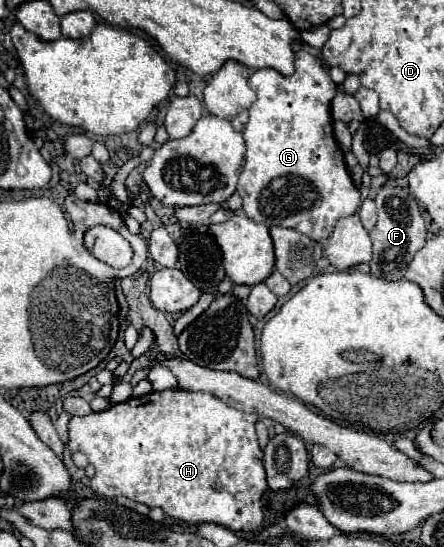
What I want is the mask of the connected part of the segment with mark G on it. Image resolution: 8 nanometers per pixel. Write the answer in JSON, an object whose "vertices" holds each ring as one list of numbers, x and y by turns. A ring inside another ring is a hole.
{"vertices":[[307,50,297,52,295,74,291,78,283,78,277,70,261,68,251,74,249,86,257,92,257,100,249,108,249,122,243,130,247,152,237,184,237,192,243,198,243,210,255,222,265,226,293,228,311,240,323,242,333,232,337,220,355,214,361,204,359,190,345,166,345,152,343,160,343,152,333,136,331,100,337,94,337,86,321,62]]}

